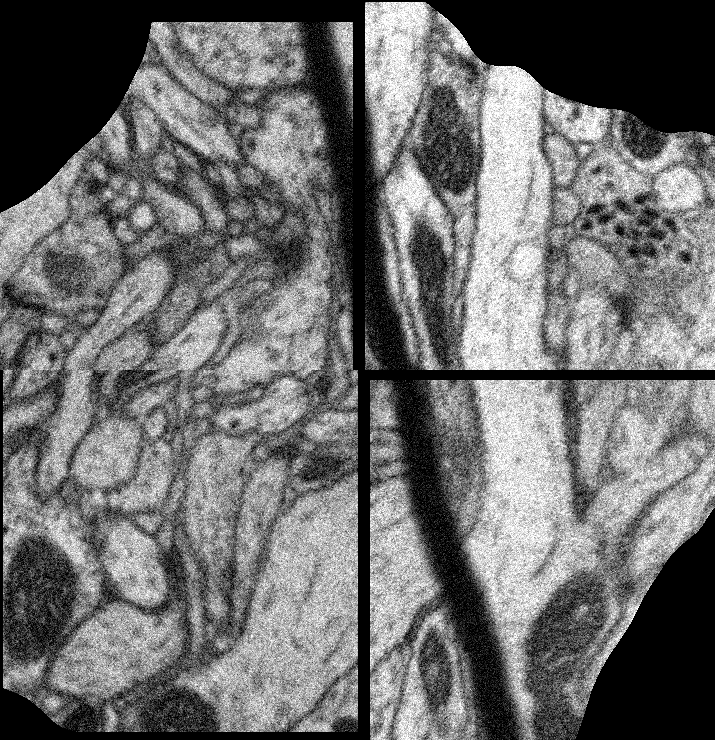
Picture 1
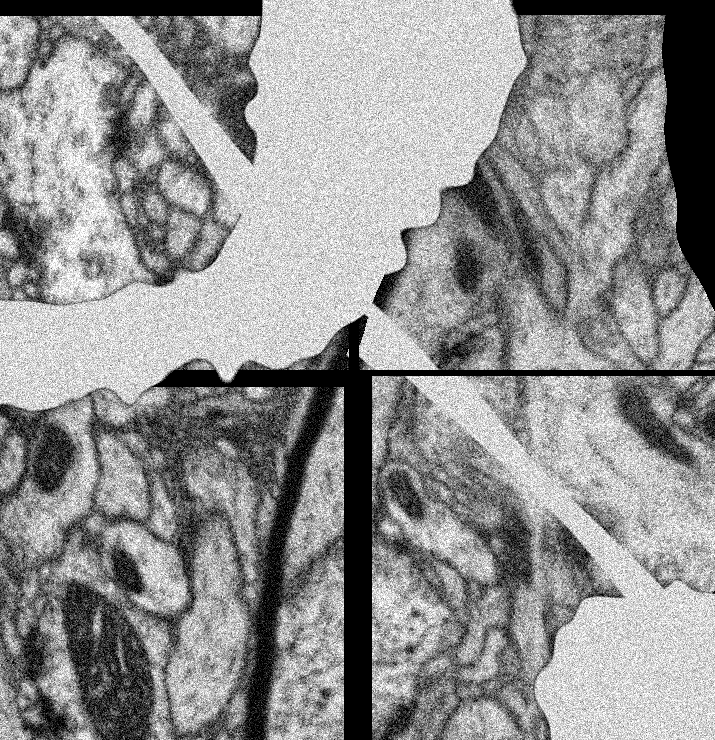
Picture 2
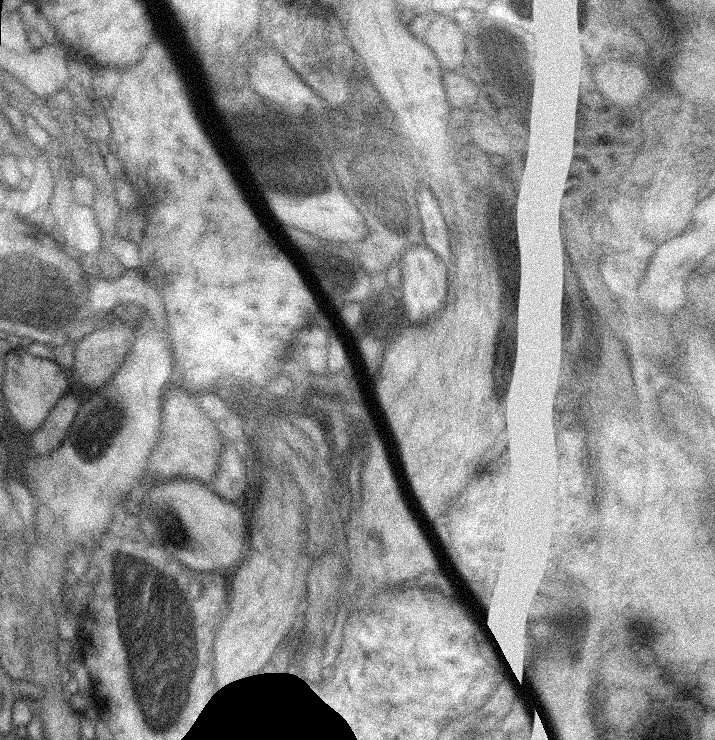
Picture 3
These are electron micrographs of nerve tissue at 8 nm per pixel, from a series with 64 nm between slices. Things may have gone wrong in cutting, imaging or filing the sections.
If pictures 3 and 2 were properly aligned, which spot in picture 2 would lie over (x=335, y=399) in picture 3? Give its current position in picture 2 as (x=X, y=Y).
(x=237, y=414)

